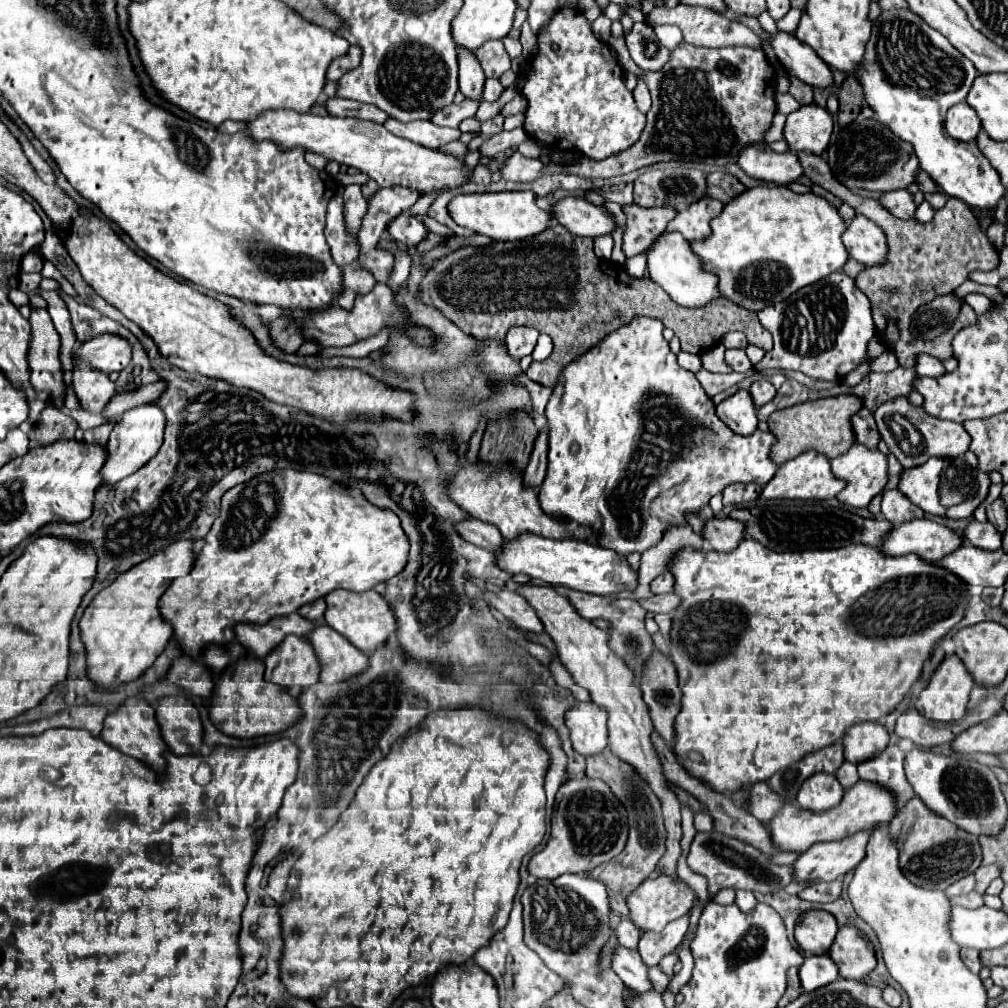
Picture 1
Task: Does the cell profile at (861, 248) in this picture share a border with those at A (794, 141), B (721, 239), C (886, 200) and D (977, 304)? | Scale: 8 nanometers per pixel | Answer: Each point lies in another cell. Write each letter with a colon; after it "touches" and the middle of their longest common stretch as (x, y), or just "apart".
A: apart
B: touches (842, 240)
C: apart
D: apart

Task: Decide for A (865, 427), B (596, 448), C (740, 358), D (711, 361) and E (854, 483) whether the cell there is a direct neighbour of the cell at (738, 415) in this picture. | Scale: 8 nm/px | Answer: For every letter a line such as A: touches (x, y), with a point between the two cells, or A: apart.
A: apart
B: touches (729, 427)
C: apart
D: apart
E: apart

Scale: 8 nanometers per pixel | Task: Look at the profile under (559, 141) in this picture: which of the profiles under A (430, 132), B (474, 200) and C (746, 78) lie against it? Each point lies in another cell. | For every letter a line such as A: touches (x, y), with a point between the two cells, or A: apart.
A: apart
B: apart
C: touches (619, 151)

